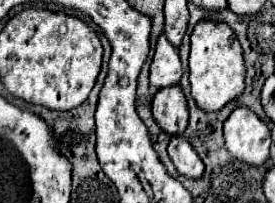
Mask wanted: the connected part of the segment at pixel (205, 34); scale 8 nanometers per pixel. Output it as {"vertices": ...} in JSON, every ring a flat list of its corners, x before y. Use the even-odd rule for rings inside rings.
{"vertices":[[200,21,190,35,190,87,196,105,206,111,220,111,244,91,244,59,242,47,228,25,214,21]]}

